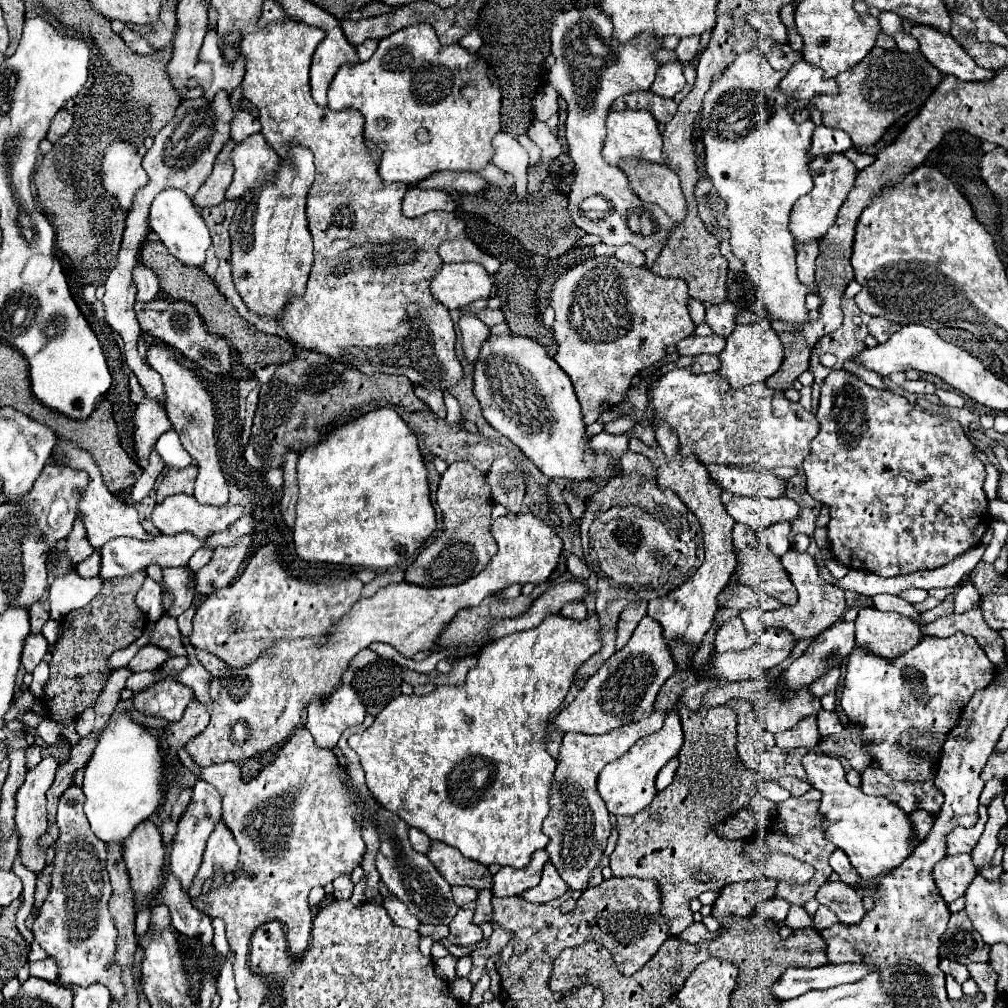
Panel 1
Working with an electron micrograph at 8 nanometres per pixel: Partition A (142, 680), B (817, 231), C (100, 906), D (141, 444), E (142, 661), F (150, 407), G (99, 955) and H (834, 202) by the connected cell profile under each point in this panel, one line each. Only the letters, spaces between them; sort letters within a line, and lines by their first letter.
A
B H
C G
D F
E

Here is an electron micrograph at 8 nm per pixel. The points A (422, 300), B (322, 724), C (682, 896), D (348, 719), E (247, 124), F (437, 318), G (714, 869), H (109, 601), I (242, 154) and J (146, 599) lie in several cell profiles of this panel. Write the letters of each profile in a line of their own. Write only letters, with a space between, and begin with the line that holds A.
A F
B D
C G
E
H
I
J

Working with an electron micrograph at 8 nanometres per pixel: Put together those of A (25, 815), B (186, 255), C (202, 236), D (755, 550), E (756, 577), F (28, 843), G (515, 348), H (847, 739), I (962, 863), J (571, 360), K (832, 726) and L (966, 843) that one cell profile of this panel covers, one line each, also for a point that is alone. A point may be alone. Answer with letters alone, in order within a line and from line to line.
A F
B C
D E
G
H
I
J
K
L

